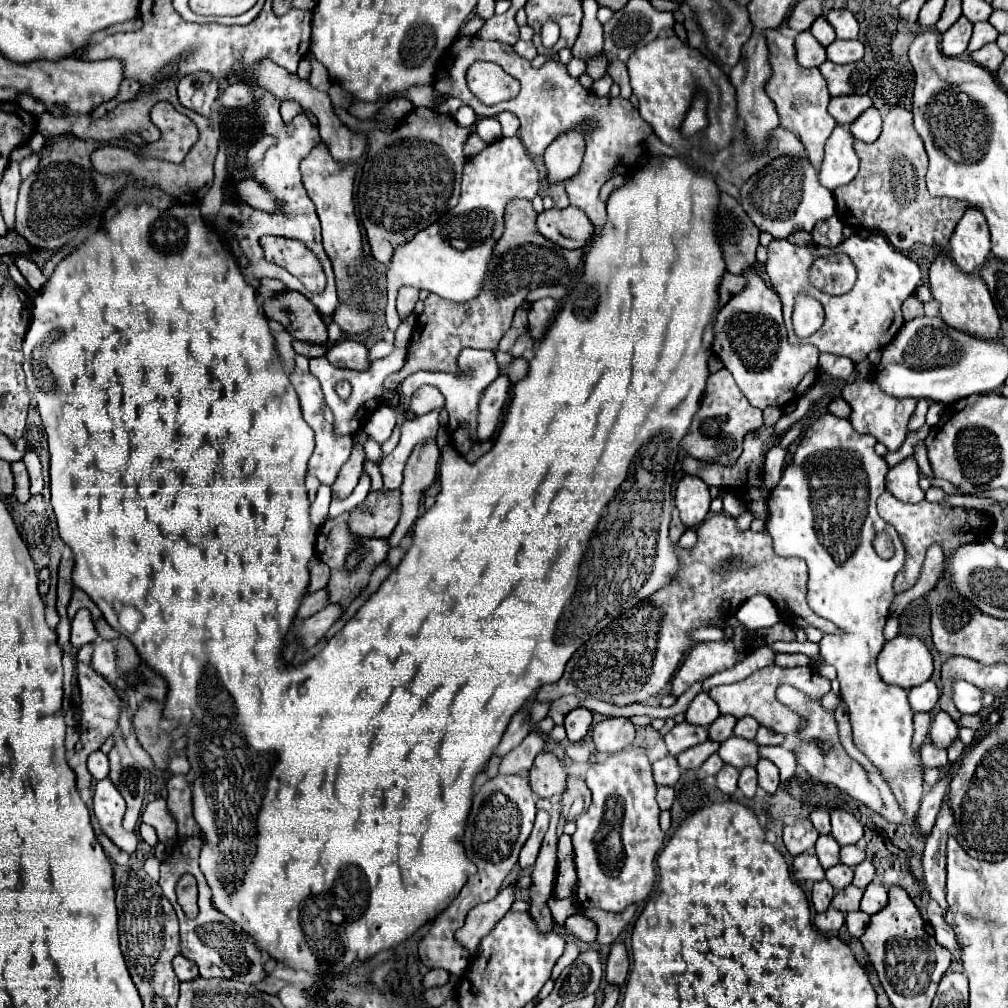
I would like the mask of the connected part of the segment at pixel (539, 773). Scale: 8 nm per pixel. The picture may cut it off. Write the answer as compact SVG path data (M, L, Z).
M553 752L537 754L529 770L529 784L539 798L551 798L565 790L567 772Z

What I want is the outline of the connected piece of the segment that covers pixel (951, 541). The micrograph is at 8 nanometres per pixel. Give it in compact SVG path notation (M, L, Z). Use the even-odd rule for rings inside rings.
M883 492L879 496L877 510L879 510L879 516L883 520L893 524L893 528L899 532L899 536L905 544L905 568L897 574L893 582L896 594L907 591L917 582L925 552L931 544L935 544L935 542L941 544L943 550L945 550L945 556L949 556L955 550L955 546L961 546L961 544L967 544L967 542L979 542L979 540L985 540L989 536L989 520L979 510L941 508L939 504L933 504L933 502L927 502L927 500L923 500L919 504L905 504L905 502L899 502L889 492Z

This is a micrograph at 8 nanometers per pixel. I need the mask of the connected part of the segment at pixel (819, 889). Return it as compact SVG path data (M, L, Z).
M821 880L821 882L815 882L813 886L813 894L811 894L811 900L813 900L813 906L817 912L825 912L831 904L831 898L835 896L835 888L827 882L827 880Z

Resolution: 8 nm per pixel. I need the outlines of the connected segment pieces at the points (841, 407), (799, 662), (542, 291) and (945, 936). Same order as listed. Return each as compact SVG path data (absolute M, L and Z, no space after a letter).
M839 396L839 398L835 398L835 400L829 404L829 412L835 414L837 418L847 418L847 416L851 414L851 408L849 408L849 404Z
M777 654L775 664L789 668L789 666L807 666L807 664L811 664L811 660L803 654Z
M541 286L533 292L529 292L527 296L527 302L535 302L539 298L555 298L555 300L561 300L565 296L565 288L563 286Z
M931 916L931 920L929 920L931 924L933 924L933 928L935 928L935 940L939 942L939 946L943 946L943 948L947 948L951 954L953 954L953 958L957 960L957 962L961 962L961 954L959 954L959 942L957 942L957 938L955 938L955 932L951 930L951 926L943 920L943 916Z

